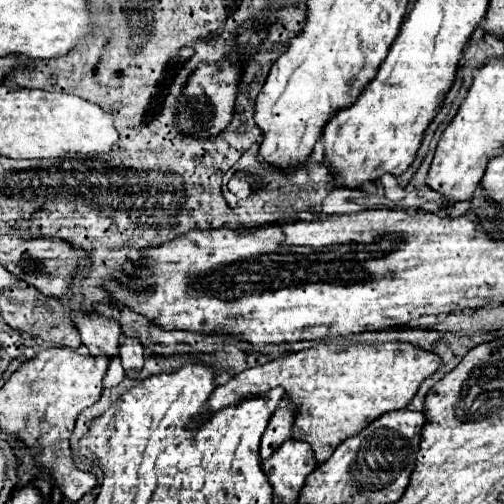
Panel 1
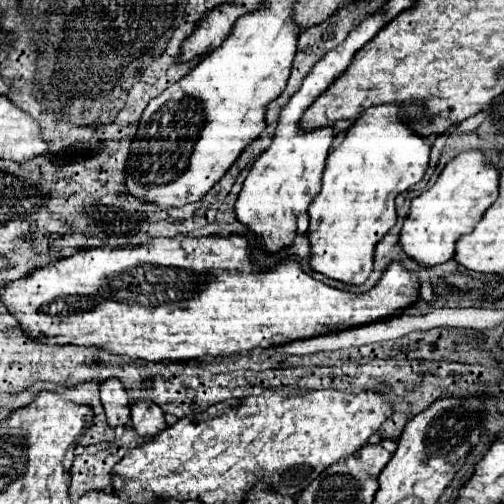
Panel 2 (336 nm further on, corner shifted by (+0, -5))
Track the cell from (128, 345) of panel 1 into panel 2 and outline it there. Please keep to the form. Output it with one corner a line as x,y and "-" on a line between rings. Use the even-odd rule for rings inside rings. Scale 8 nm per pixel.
139,402
131,410
131,426
143,438
155,438
167,428
163,410
151,402

